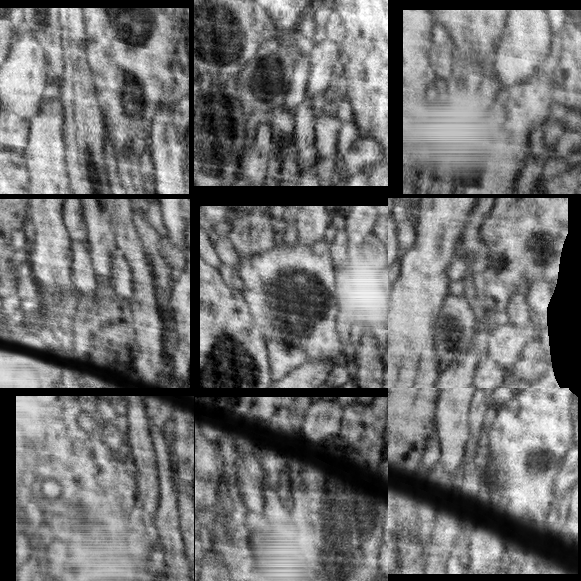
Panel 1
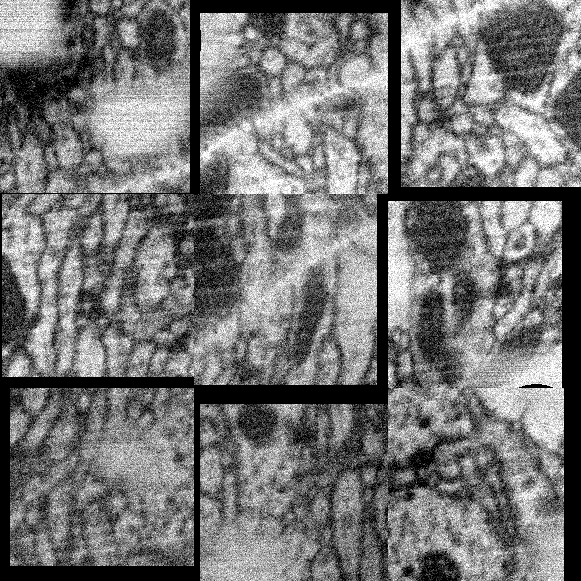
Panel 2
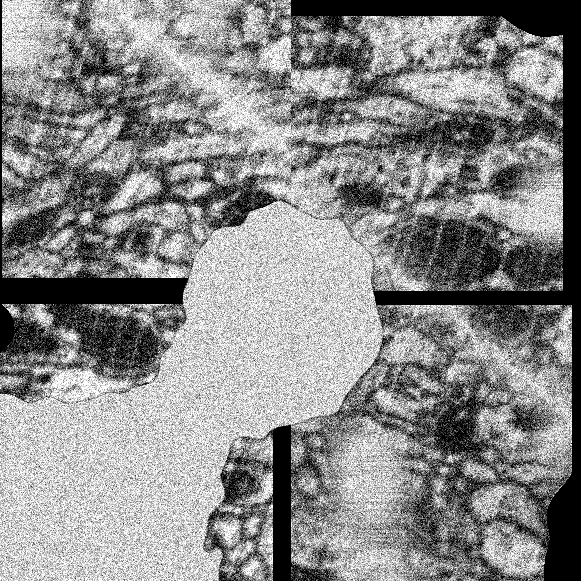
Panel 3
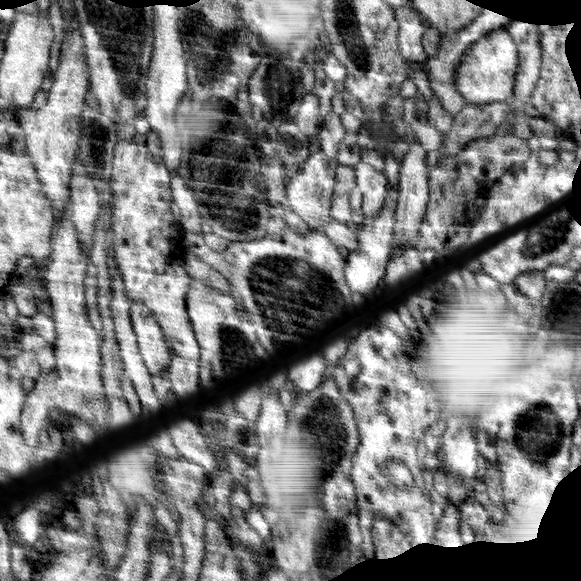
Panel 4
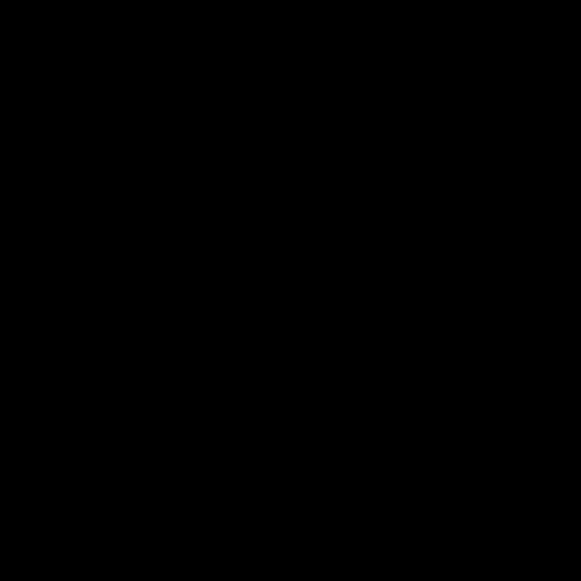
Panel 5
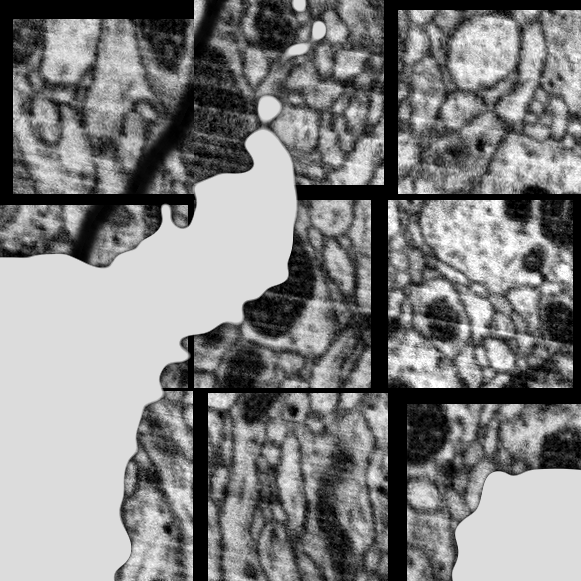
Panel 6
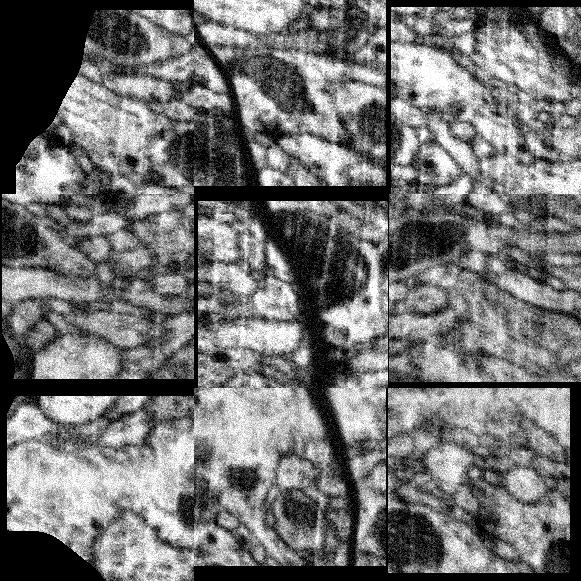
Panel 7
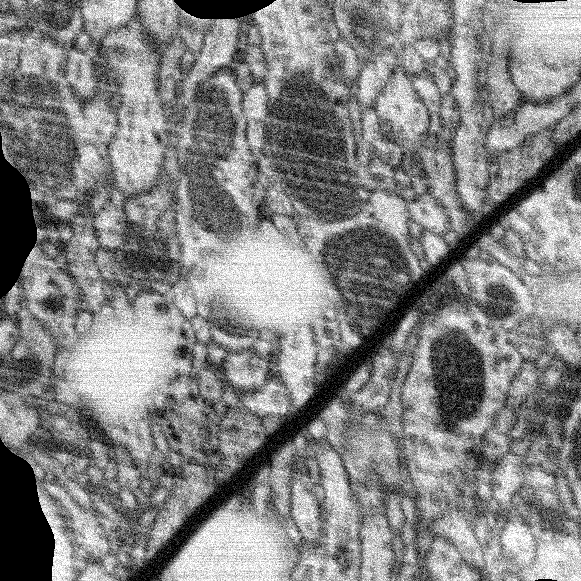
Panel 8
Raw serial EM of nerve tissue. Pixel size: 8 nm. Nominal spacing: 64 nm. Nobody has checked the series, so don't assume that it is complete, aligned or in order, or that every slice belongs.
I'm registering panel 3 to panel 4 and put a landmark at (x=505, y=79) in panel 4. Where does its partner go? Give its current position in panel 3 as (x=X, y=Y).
(x=499, y=559)

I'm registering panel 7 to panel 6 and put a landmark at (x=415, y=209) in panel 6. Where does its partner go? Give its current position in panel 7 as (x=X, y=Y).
(x=257, y=373)

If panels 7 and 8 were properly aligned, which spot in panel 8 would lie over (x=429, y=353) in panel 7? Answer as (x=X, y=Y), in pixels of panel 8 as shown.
(x=410, y=389)

